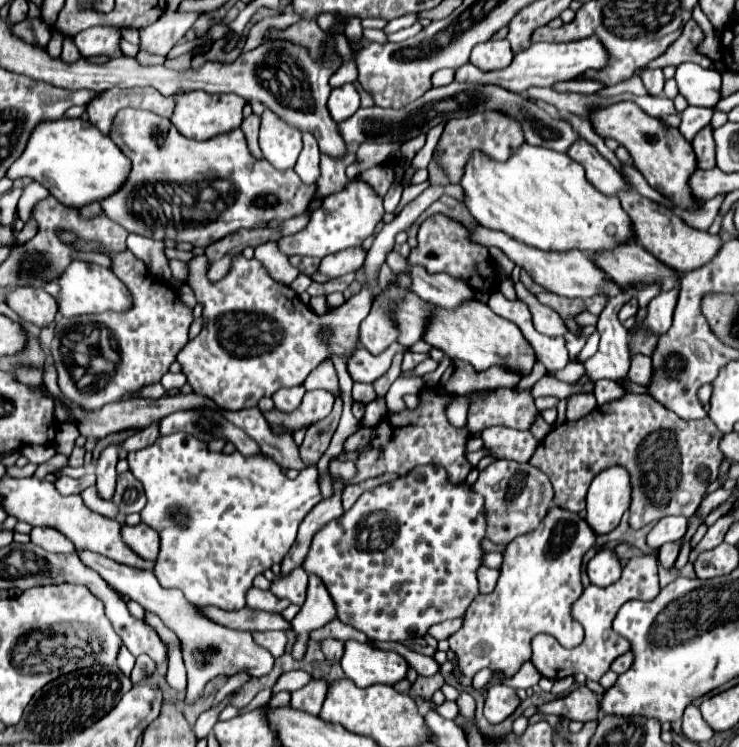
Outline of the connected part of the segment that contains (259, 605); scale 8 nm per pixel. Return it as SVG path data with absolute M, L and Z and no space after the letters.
M251 587L247 591L247 605L251 609L261 609L261 611L271 611L271 613L281 613L289 601L275 597L271 591L263 591L257 587Z

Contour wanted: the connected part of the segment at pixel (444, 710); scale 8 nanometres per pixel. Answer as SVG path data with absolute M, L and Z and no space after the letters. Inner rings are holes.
M421 701L421 703L425 703L429 709L437 711L437 713L439 713L441 717L445 717L445 719L455 719L455 717L459 715L459 709L457 709L455 701L447 701L447 703L443 703L443 705L435 705L433 701Z

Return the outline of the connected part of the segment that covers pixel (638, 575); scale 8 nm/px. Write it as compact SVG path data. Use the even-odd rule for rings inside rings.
M639 555L639 557L631 557L629 563L623 569L623 575L619 581L615 581L613 585L601 589L595 585L589 585L583 595L573 603L571 615L583 625L585 629L585 639L581 641L581 645L573 647L573 649L565 649L561 647L561 643L557 643L555 637L551 635L537 635L537 639L533 639L533 665L537 667L537 671L549 679L563 679L569 675L577 675L577 673L585 673L587 679L591 681L599 681L601 675L605 671L609 671L609 665L613 659L617 659L619 655L629 651L629 641L621 635L617 635L611 627L611 621L615 617L615 613L619 611L619 607L625 601L631 599L641 599L641 601L653 601L659 595L659 579L657 579L657 555Z

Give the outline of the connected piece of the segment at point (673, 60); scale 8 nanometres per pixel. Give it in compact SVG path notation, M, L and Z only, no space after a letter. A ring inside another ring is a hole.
M691 19L691 21L685 25L683 35L681 35L677 41L673 41L661 57L657 57L657 59L653 59L649 65L645 65L643 71L653 69L653 67L661 67L661 69L663 69L663 67L667 67L667 65L679 65L679 63L685 63L685 61L693 61L693 63L697 63L697 65L701 65L701 67L713 67L713 61L711 61L709 57L703 57L703 55L697 51L698 45L704 38L705 35L703 31L699 29L699 25Z

